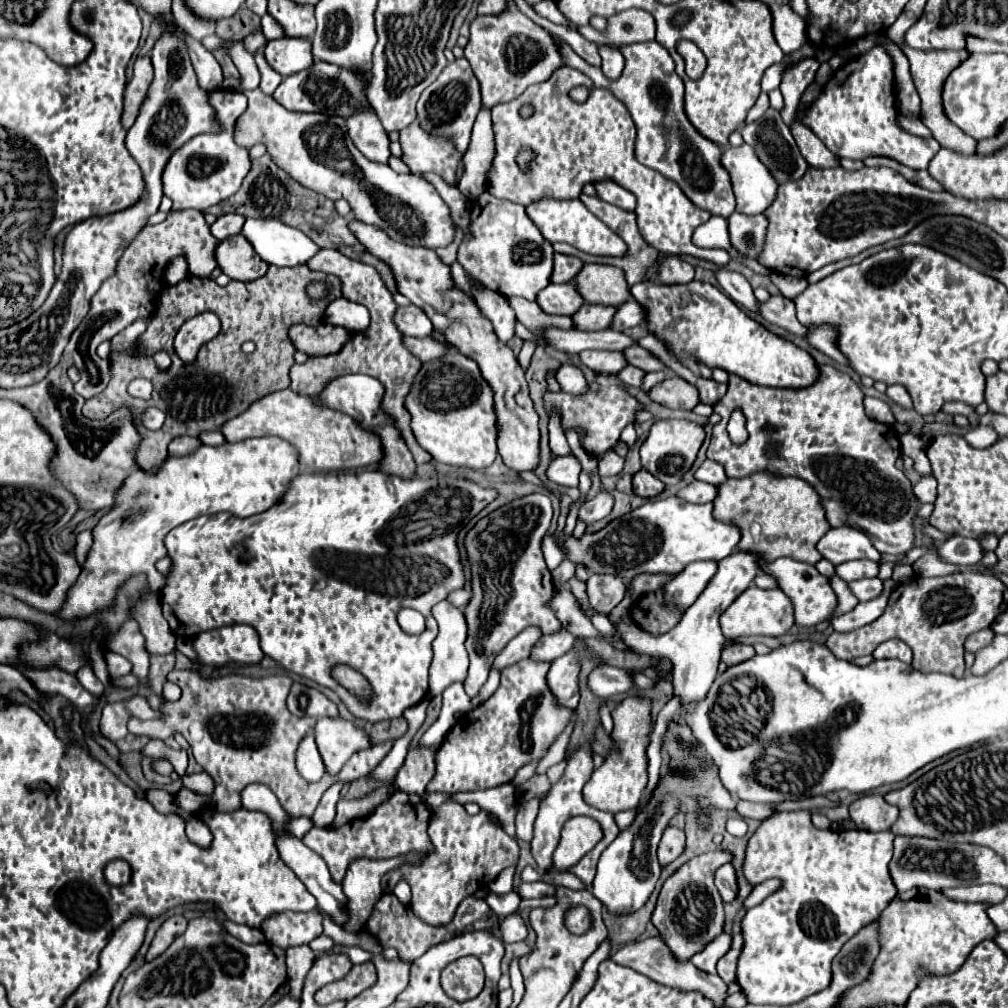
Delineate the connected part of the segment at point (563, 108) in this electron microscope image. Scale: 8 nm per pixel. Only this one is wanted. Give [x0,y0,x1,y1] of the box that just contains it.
[487,66,731,268]

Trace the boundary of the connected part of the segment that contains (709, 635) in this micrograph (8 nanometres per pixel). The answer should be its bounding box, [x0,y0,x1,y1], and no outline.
[619,552,782,714]

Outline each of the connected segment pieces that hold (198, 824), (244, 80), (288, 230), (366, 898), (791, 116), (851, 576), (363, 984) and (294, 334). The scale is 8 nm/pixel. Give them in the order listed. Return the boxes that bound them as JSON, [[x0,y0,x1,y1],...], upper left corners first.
[[187,816,211,848],[229,44,259,90],[241,217,317,266],[343,852,423,932],[779,58,819,126],[835,560,879,582],[315,962,377,1004],[289,324,351,356]]

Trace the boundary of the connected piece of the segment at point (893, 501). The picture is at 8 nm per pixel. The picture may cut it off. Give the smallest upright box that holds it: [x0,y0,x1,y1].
[707,366,919,554]

